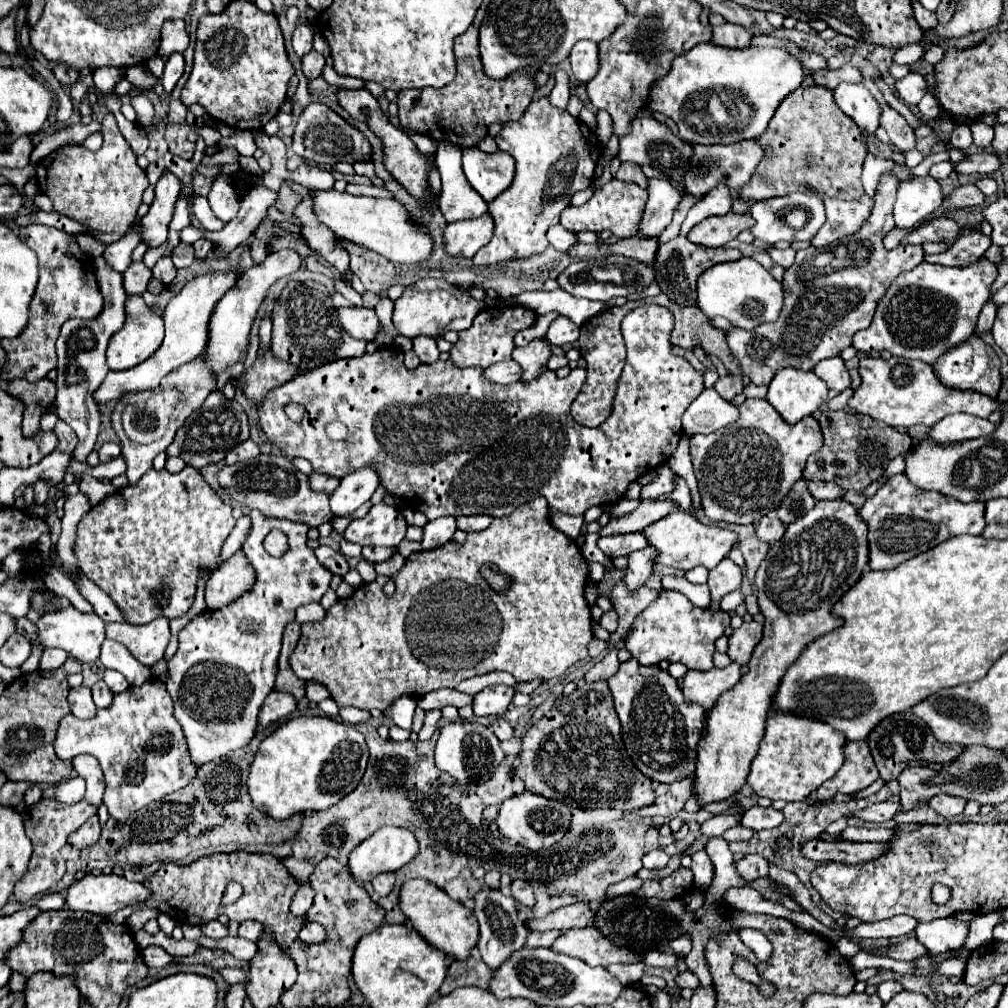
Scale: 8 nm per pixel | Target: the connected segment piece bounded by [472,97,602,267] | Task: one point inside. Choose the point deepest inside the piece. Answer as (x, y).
(554, 151)

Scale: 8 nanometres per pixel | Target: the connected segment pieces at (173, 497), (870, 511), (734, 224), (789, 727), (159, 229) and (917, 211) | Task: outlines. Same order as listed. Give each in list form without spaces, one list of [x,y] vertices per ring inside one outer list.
[[[184,467],[176,475],[168,473],[166,469],[150,469],[140,483],[118,489],[82,517],[74,551],[78,555],[82,573],[114,599],[126,623],[144,625],[156,617],[182,617],[190,609],[196,593],[198,569],[204,565],[210,571],[216,569],[222,543],[230,535],[234,523],[232,507],[208,487],[194,467]]]
[[[904,475],[890,477],[878,493],[862,505],[860,517],[868,525],[868,567],[874,571],[892,569],[950,537],[964,533],[982,535],[986,527],[984,503],[960,503],[934,491],[920,491],[912,487],[912,483],[906,483]]]
[[[726,213],[718,217],[708,217],[692,227],[688,233],[688,239],[692,243],[700,243],[704,247],[722,247],[728,241],[736,239],[740,231],[750,229],[754,225],[754,219],[750,213]]]
[[[770,715],[766,735],[760,743],[758,755],[752,761],[748,785],[760,797],[804,801],[824,781],[828,781],[844,763],[844,735],[832,731],[824,723],[812,719],[798,719],[796,715]]]
[[[166,170],[160,181],[156,183],[156,195],[150,203],[148,213],[140,219],[142,225],[142,241],[148,249],[156,249],[166,241],[168,223],[172,221],[174,203],[180,195],[180,181],[172,172]]]
[[[914,177],[902,181],[894,203],[894,219],[898,227],[914,227],[920,219],[934,213],[944,201],[942,187],[932,177]]]

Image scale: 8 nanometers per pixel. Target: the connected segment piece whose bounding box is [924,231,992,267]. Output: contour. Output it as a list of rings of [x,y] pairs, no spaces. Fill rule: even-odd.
[[[970,231],[970,233],[962,235],[946,253],[926,255],[924,259],[930,261],[930,263],[944,263],[944,265],[964,267],[968,263],[974,263],[974,259],[984,257],[984,253],[990,245],[992,245],[990,237],[986,237],[982,231]]]

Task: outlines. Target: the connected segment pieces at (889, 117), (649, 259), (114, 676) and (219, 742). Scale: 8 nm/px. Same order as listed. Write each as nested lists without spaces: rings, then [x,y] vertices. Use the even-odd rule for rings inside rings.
[[[882,107],[882,117],[880,117],[880,125],[888,131],[888,137],[892,139],[892,143],[900,149],[900,151],[910,151],[916,149],[916,135],[914,129],[906,123],[906,119],[902,115],[898,115],[892,107]]]
[[[628,237],[624,241],[618,241],[614,245],[602,245],[598,247],[602,255],[610,253],[620,253],[624,257],[632,257],[640,263],[654,263],[654,253],[658,247],[658,239],[646,239],[646,237]]]
[[[106,669],[106,673],[104,673],[104,683],[106,683],[114,693],[128,689],[126,677],[124,677],[122,673],[118,673],[118,671],[112,671],[112,669]]]
[[[250,511],[250,531],[242,551],[256,571],[252,589],[222,609],[200,613],[178,635],[180,645],[168,663],[166,689],[174,701],[174,717],[186,735],[190,759],[196,767],[250,743],[260,707],[274,689],[286,625],[294,621],[300,605],[320,601],[330,587],[332,571],[306,545],[306,531],[304,523],[264,519],[258,511]],[[272,529],[280,529],[288,537],[290,551],[282,557],[272,557],[264,549],[264,539]]]

